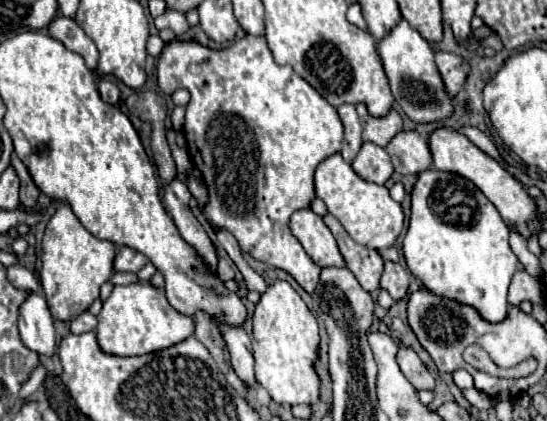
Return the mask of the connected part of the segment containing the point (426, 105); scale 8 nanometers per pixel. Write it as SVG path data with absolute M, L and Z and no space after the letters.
M401 18L385 38L377 40L377 54L383 62L395 100L413 122L435 122L453 112L451 98L447 96L441 74L433 62L431 46L405 18Z

